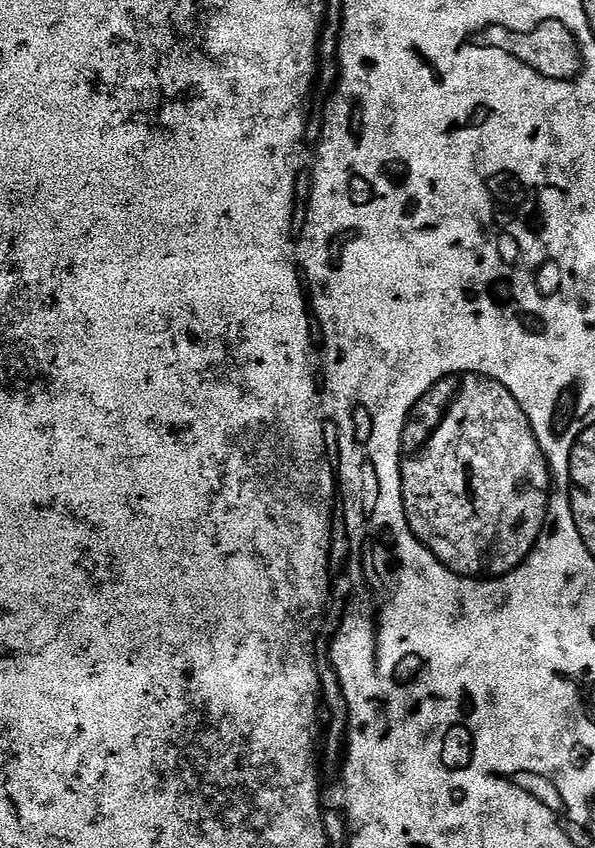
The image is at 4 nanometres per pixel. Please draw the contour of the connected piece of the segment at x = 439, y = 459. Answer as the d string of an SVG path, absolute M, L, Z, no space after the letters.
M465 372L454 376L448 376L445 380L439 380L430 391L417 402L408 425L404 427L405 445L424 444L424 449L413 460L405 459L400 466L402 474L402 498L408 524L412 533L420 539L421 544L427 546L436 556L444 556L448 564L452 564L453 570L460 568L460 572L504 572L504 568L512 568L524 552L528 552L528 544L532 544L532 536L536 536L536 528L540 528L540 516L546 515L547 494L544 488L548 488L548 476L544 476L544 467L548 459L544 457L542 450L536 449L534 430L530 422L524 421L520 416L520 408L512 404L512 396L504 392L504 388L496 388L496 380L482 378L475 372Z

